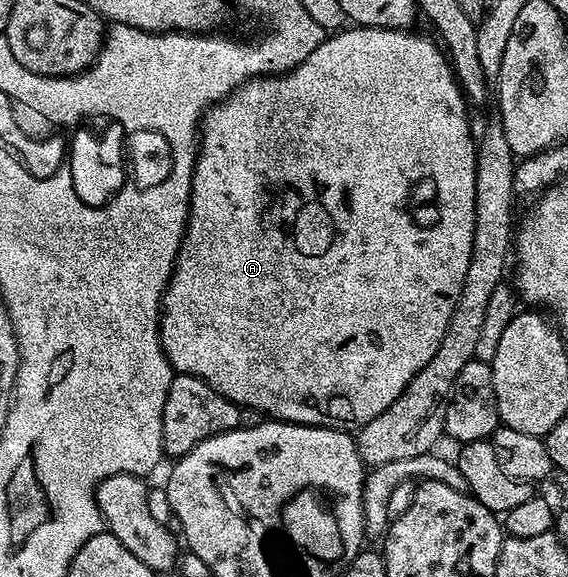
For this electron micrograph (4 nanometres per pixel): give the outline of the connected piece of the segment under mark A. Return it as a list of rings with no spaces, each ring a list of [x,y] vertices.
[[[348,27],[348,28],[349,28],[349,29],[345,29],[345,28],[342,28],[342,29],[341,29],[341,30],[340,30],[340,31],[337,31],[337,32],[341,32],[341,31],[342,31],[342,33],[337,33],[337,34],[335,34],[335,35],[334,35],[334,37],[333,37],[333,34],[332,34],[332,35],[329,35],[329,36],[326,36],[326,38],[325,38],[325,40],[324,40],[324,41],[321,41],[321,42],[320,42],[320,43],[319,43],[319,47],[315,47],[315,51],[311,51],[311,55],[307,55],[307,59],[303,59],[303,63],[299,63],[299,64],[298,64],[298,65],[296,65],[296,67],[295,67],[295,68],[294,68],[294,69],[290,69],[290,70],[289,70],[289,72],[287,72],[287,73],[279,73],[279,74],[276,74],[276,75],[266,75],[266,76],[263,76],[263,77],[250,77],[250,78],[249,78],[249,80],[248,80],[248,81],[245,81],[245,82],[244,82],[244,83],[242,83],[242,85],[241,85],[241,86],[239,86],[239,87],[238,87],[238,88],[237,88],[237,89],[234,89],[234,90],[233,90],[233,92],[232,92],[232,93],[228,93],[228,94],[227,94],[227,95],[226,95],[226,97],[224,97],[224,98],[223,98],[223,99],[222,99],[222,101],[218,101],[218,102],[216,102],[216,103],[214,103],[214,104],[212,104],[212,105],[210,105],[210,106],[209,106],[209,108],[208,108],[208,109],[206,109],[206,110],[205,110],[205,112],[204,112],[204,114],[203,114],[203,116],[202,116],[202,119],[201,119],[201,123],[200,123],[200,126],[199,126],[199,148],[198,148],[198,151],[197,151],[197,162],[196,162],[196,163],[195,163],[195,167],[194,167],[194,168],[193,168],[193,182],[192,182],[192,183],[191,183],[191,195],[190,195],[190,196],[189,196],[189,218],[188,218],[188,219],[187,219],[187,223],[186,223],[186,224],[185,224],[185,234],[184,234],[184,235],[183,235],[183,239],[182,239],[182,240],[181,240],[181,246],[180,246],[180,247],[179,247],[179,251],[178,251],[178,252],[177,252],[177,258],[176,258],[176,259],[175,259],[175,263],[174,263],[174,264],[173,264],[173,273],[172,273],[172,275],[171,275],[171,276],[169,276],[169,282],[168,282],[168,283],[167,283],[167,287],[166,287],[166,288],[165,288],[165,294],[163,294],[163,296],[161,296],[161,319],[160,319],[160,323],[161,323],[161,352],[163,352],[163,353],[165,353],[165,355],[166,355],[166,357],[167,357],[167,359],[168,359],[168,360],[169,360],[169,362],[170,362],[170,363],[171,363],[171,367],[172,367],[172,368],[173,368],[173,369],[174,369],[174,371],[176,371],[176,372],[177,372],[177,373],[186,373],[186,374],[187,374],[187,375],[191,375],[191,376],[192,376],[192,377],[198,377],[198,378],[199,378],[199,379],[203,379],[203,383],[207,383],[207,384],[208,384],[208,385],[209,385],[209,386],[211,386],[211,387],[212,387],[212,389],[214,389],[214,390],[215,390],[215,391],[219,391],[219,395],[223,395],[223,396],[224,396],[224,397],[226,397],[226,398],[227,398],[227,399],[231,399],[231,400],[232,400],[232,401],[234,401],[234,403],[236,403],[236,404],[237,404],[237,405],[239,405],[239,406],[242,406],[242,407],[244,407],[244,408],[245,408],[245,409],[246,409],[246,410],[249,410],[249,411],[252,411],[252,412],[254,412],[254,413],[263,413],[263,414],[265,414],[265,416],[266,416],[266,418],[269,418],[269,419],[272,419],[272,420],[274,420],[274,421],[290,421],[290,422],[291,422],[291,423],[295,423],[295,424],[296,424],[296,425],[322,425],[322,426],[323,426],[323,427],[327,427],[327,428],[328,428],[328,429],[343,429],[343,430],[346,430],[346,431],[356,431],[356,430],[358,430],[358,429],[360,429],[360,428],[361,428],[361,426],[362,426],[362,425],[366,425],[366,424],[367,424],[367,423],[371,423],[371,419],[375,419],[375,415],[383,415],[383,411],[387,411],[387,407],[391,407],[391,403],[395,403],[395,399],[399,399],[399,395],[403,395],[403,391],[404,391],[404,390],[405,390],[405,388],[406,388],[406,387],[407,387],[407,383],[411,383],[411,379],[415,379],[415,375],[419,375],[419,371],[423,371],[423,367],[427,367],[427,363],[431,363],[431,355],[435,355],[435,351],[439,351],[439,343],[443,343],[443,335],[444,335],[444,334],[445,334],[445,332],[446,332],[446,331],[447,331],[447,327],[448,327],[448,326],[449,326],[449,324],[450,324],[450,323],[451,323],[451,315],[452,315],[452,314],[453,314],[453,312],[454,312],[454,311],[455,311],[455,303],[459,303],[459,291],[463,291],[463,279],[467,279],[467,263],[471,263],[471,247],[472,247],[472,246],[473,246],[473,240],[474,240],[474,239],[475,239],[475,169],[476,169],[476,167],[477,167],[477,141],[476,141],[476,140],[475,140],[475,133],[474,133],[474,137],[473,137],[473,133],[472,133],[472,131],[471,131],[471,130],[469,130],[469,113],[468,113],[468,111],[469,111],[469,112],[470,112],[470,110],[469,110],[469,109],[468,109],[468,108],[467,108],[467,102],[466,102],[466,100],[465,100],[465,94],[464,94],[464,93],[462,93],[462,91],[461,91],[461,87],[460,87],[460,85],[458,85],[458,84],[457,84],[457,77],[456,77],[456,75],[455,75],[455,74],[453,74],[453,66],[452,66],[452,64],[450,64],[450,62],[449,62],[449,61],[448,61],[448,60],[447,60],[447,57],[446,57],[446,54],[445,54],[445,53],[444,53],[444,52],[443,52],[443,49],[442,49],[442,46],[441,46],[441,45],[440,45],[440,44],[438,44],[438,42],[437,42],[437,41],[436,41],[436,40],[433,40],[433,41],[434,41],[434,42],[433,42],[433,41],[428,41],[428,39],[427,39],[427,38],[425,38],[425,37],[420,37],[420,35],[419,35],[419,34],[417,34],[417,33],[409,33],[409,32],[413,32],[413,31],[410,31],[410,30],[409,30],[409,29],[408,29],[408,28],[405,28],[405,27],[402,27],[402,28],[399,28],[399,29],[367,29],[367,28],[364,28],[364,27]]]

